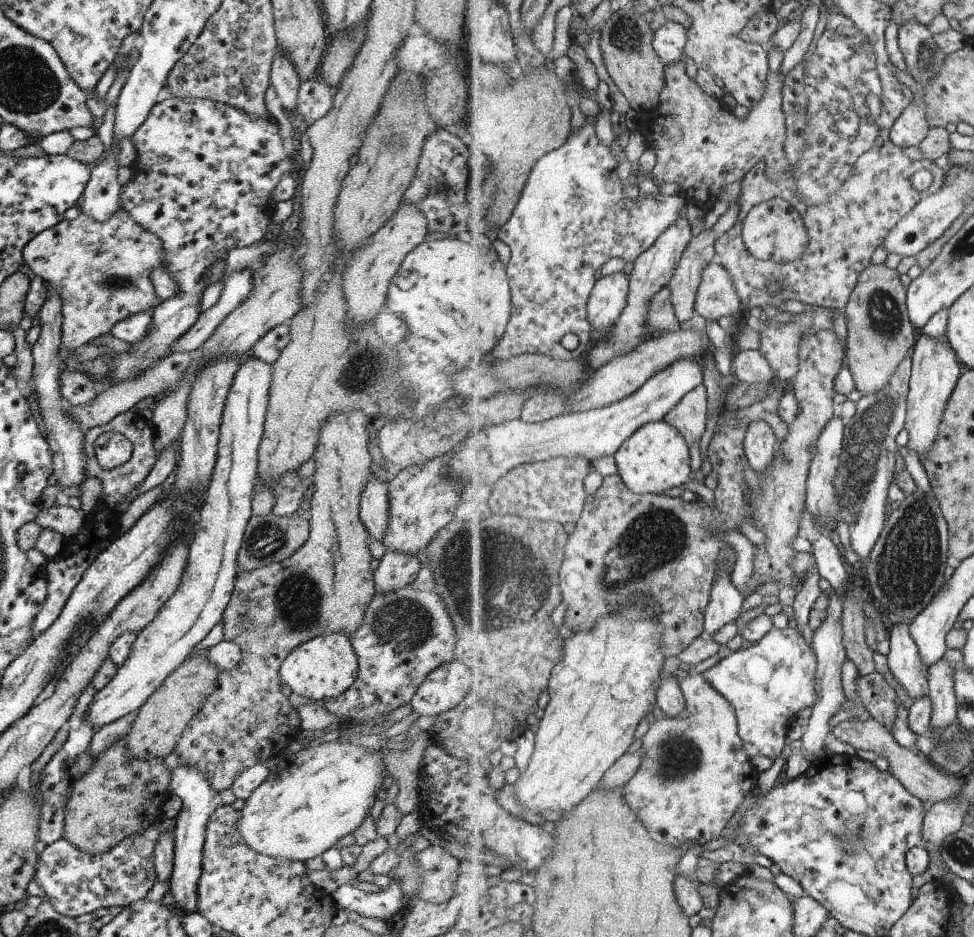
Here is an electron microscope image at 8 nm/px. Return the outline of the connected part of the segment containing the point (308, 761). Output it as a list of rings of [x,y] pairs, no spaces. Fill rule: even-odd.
[[[323,742],[313,748],[301,748],[295,754],[283,756],[269,770],[266,780],[247,796],[241,810],[237,811],[235,828],[238,838],[253,852],[283,861],[305,863],[332,848],[342,836],[351,835],[381,795],[387,784],[385,768],[381,761],[382,751],[369,752],[363,746],[349,742]]]

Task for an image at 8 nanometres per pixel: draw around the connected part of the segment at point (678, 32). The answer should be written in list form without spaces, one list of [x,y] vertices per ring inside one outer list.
[[[665,21],[654,34],[655,52],[664,65],[675,64],[685,52],[687,46],[687,28],[677,22]]]

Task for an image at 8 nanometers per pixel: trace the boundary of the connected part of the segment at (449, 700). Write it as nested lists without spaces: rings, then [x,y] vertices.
[[[453,660],[429,672],[408,704],[425,716],[450,711],[469,694],[467,682],[473,682],[473,672],[467,672],[462,662]]]

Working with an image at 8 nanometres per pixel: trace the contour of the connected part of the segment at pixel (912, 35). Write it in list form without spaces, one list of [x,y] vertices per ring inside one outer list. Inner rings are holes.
[[[909,20],[909,24],[898,28],[898,44],[907,70],[913,78],[918,78],[921,70],[931,67],[936,76],[939,76],[945,66],[947,52],[939,48],[939,44],[935,42],[935,34],[925,24]]]

